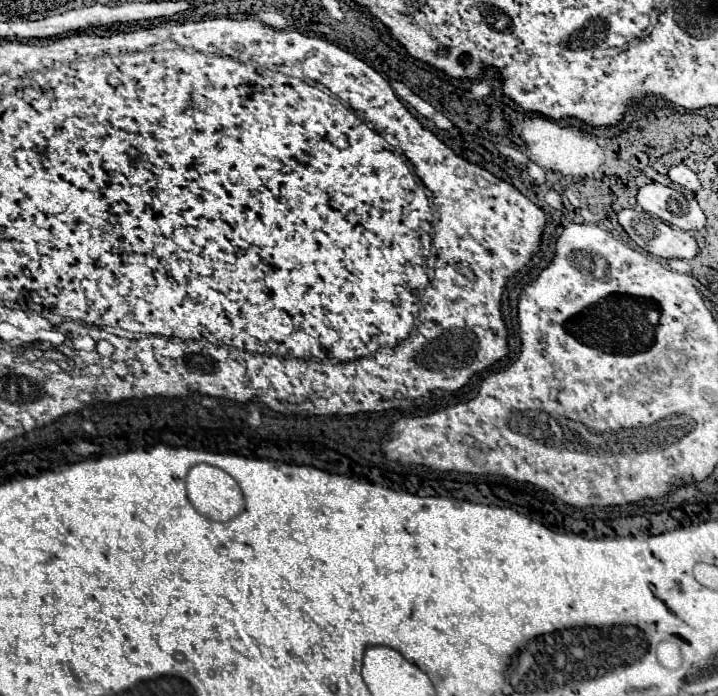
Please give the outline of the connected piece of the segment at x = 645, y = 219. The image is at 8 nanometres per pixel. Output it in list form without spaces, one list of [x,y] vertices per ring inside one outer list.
[[[621,210],[617,216],[629,238],[653,256],[691,260],[697,254],[697,242],[687,230],[667,226],[643,210]]]

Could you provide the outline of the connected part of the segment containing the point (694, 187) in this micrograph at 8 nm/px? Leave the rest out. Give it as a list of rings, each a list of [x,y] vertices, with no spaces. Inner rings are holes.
[[[679,164],[679,166],[669,168],[669,178],[671,178],[675,184],[679,184],[679,186],[691,190],[691,192],[697,192],[697,190],[701,188],[701,182],[699,182],[697,174],[695,174],[691,168],[687,168],[685,164]]]

